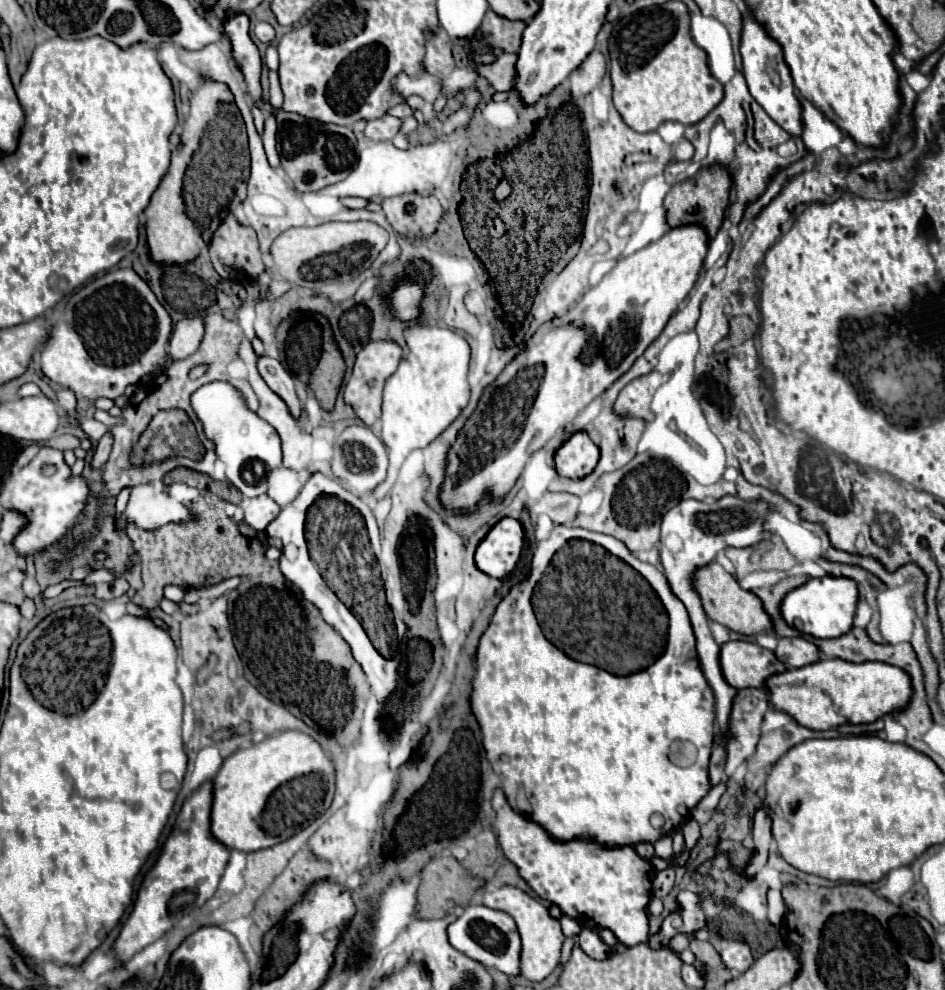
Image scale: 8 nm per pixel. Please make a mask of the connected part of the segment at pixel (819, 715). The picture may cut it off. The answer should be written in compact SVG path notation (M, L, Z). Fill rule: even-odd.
M821 658L801 668L789 668L765 680L769 704L789 714L797 724L809 730L829 730L841 724L875 722L883 714L901 710L911 698L911 678L897 666L883 662L845 662L839 658Z

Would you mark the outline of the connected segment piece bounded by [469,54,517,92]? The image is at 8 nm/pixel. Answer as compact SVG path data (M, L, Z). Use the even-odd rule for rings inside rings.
M499 54L495 58L495 62L491 64L469 64L471 70L475 70L479 76L487 78L489 84L497 90L497 92L509 92L513 86L513 78L515 78L515 54Z

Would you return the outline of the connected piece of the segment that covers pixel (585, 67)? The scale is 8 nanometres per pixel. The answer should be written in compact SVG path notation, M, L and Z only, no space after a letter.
M593 50L587 60L569 76L569 88L573 98L583 98L593 92L593 88L599 86L599 82L605 76L605 58L599 50Z

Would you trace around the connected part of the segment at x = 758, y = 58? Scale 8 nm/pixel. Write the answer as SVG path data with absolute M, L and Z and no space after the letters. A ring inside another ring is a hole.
M745 16L745 22L743 22L741 56L743 56L743 74L745 74L745 80L747 80L747 86L749 86L751 96L763 106L763 110L781 128L785 128L787 132L791 132L795 136L801 136L801 130L803 130L803 124L801 124L801 104L799 104L799 96L797 96L797 90L793 86L789 68L783 62L781 46L773 38L769 38L765 34L765 30L751 16ZM769 70L775 70L781 76L781 86L775 86L771 82L771 72Z

